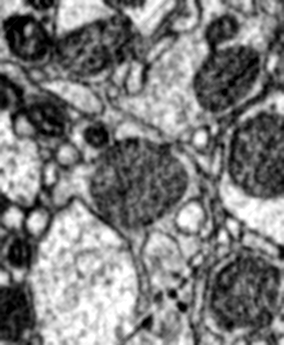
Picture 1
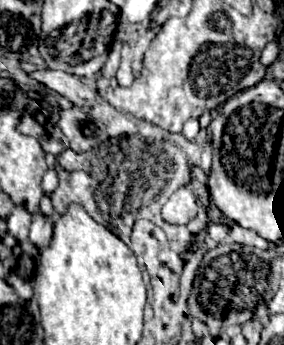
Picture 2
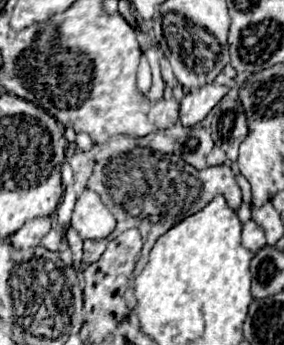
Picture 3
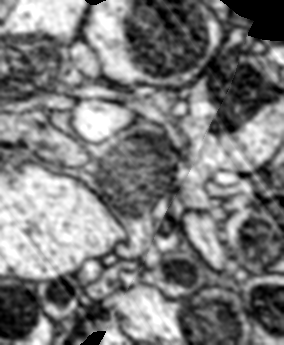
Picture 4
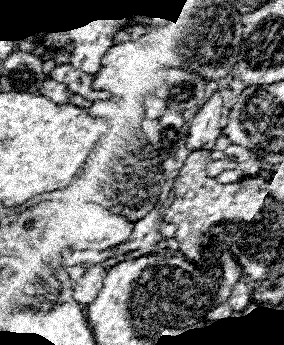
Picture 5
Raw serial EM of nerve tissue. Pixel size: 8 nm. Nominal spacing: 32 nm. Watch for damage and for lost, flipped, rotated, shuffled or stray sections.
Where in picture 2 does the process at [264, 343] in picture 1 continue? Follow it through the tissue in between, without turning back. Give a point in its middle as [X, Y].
[253, 331]

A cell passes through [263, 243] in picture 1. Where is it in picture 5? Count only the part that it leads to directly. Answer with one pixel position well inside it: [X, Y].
[84, 292]

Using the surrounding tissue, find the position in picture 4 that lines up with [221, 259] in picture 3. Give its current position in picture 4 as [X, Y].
[70, 243]

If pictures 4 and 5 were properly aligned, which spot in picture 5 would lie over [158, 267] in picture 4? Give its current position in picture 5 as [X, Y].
[159, 94]

